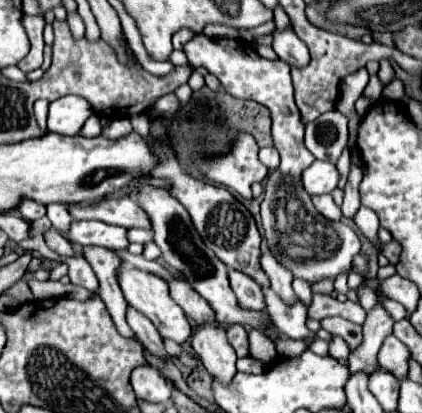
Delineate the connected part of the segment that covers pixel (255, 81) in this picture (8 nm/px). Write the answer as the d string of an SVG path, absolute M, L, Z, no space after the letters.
M195 35L183 51L193 67L205 67L213 73L227 93L239 99L257 101L271 111L273 143L281 155L281 163L275 171L269 171L265 179L261 221L273 257L279 259L279 263L283 263L293 277L307 281L311 287L323 279L337 279L341 273L347 273L351 269L351 259L361 251L361 241L349 225L323 219L301 185L303 169L309 167L315 157L303 145L305 123L293 101L289 65L281 59L269 61L259 57L251 43L239 39L211 39L207 35Z

